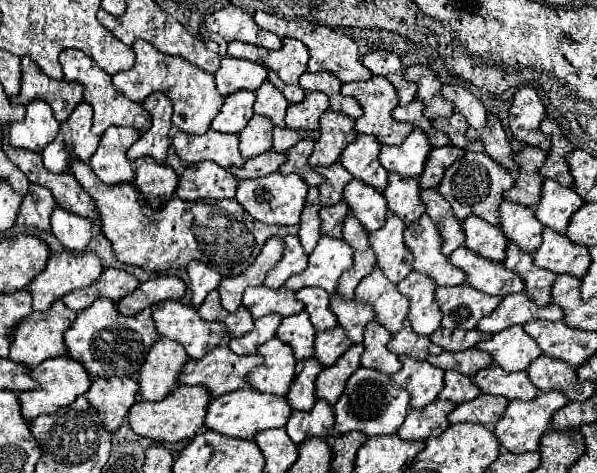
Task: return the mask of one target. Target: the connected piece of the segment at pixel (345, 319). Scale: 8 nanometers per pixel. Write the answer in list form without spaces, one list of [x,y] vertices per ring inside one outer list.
[[[334,294],[330,298],[330,310],[344,328],[348,340],[352,344],[360,344],[366,324],[374,320],[372,308],[368,308],[368,304],[356,304],[356,300],[340,300],[340,296]]]

